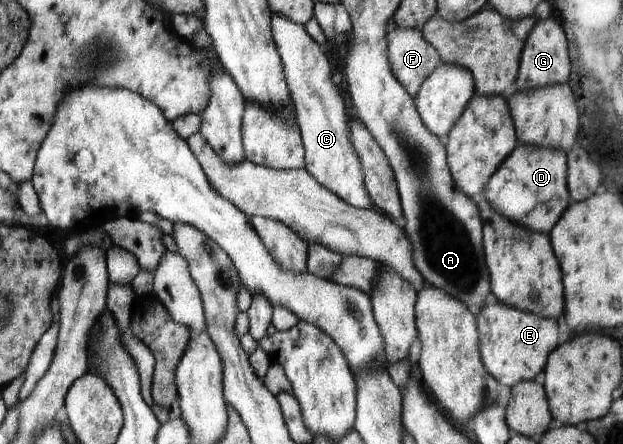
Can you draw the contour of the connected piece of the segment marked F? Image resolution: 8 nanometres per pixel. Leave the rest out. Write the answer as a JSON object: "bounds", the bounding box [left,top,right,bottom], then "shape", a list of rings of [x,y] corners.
{"bounds":[388,28,440,95],"shape":[[[388,28],[388,60],[396,80],[412,95],[440,64],[438,51],[424,38],[421,29]]]}

